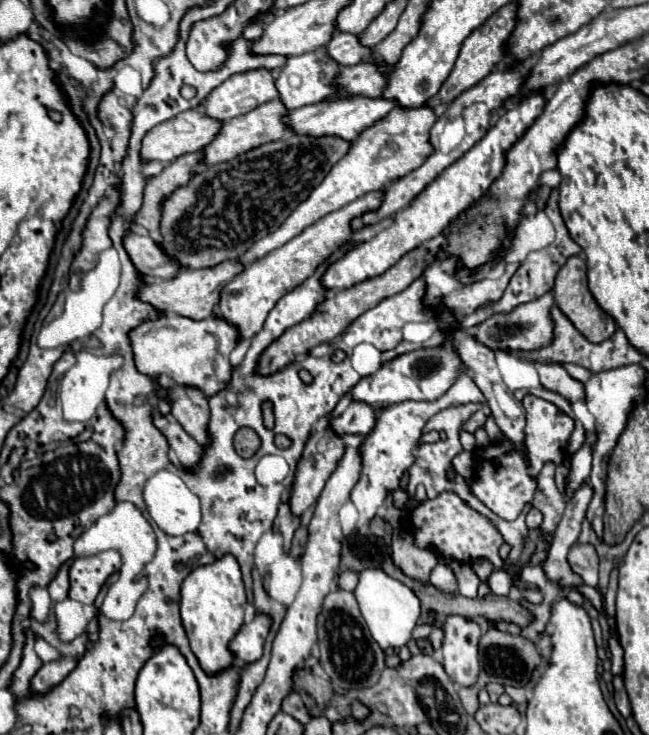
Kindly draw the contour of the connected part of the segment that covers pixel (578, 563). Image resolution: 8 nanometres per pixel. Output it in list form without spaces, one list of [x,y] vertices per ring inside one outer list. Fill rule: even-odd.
[[[575,543],[569,553],[571,567],[579,573],[589,587],[597,587],[599,583],[599,555],[591,543]]]

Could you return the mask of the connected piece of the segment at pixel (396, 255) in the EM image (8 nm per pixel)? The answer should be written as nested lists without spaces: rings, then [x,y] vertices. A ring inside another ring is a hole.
[[[539,93],[539,97],[527,97],[527,101],[509,107],[479,143],[475,143],[459,161],[449,165],[433,183],[429,183],[411,201],[409,207],[395,213],[393,223],[389,227],[385,227],[373,239],[359,243],[355,249],[349,249],[341,259],[331,263],[327,271],[321,275],[321,285],[325,289],[347,289],[365,279],[379,277],[391,265],[395,265],[405,253],[419,247],[423,241],[443,233],[449,221],[455,219],[467,205],[471,205],[471,201],[477,201],[487,191],[491,181],[499,177],[499,173],[503,171],[505,151],[533,125],[535,117],[539,117],[543,107],[545,107],[543,93]]]

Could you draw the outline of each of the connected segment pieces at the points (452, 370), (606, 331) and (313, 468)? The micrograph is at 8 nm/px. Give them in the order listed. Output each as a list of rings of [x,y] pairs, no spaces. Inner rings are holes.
[[[435,347],[435,349],[417,349],[405,355],[395,357],[393,361],[381,365],[381,369],[369,377],[363,377],[355,387],[351,387],[349,395],[353,401],[361,401],[373,407],[393,405],[407,399],[413,401],[433,401],[435,397],[441,397],[449,387],[451,381],[461,373],[463,365],[453,349]]]
[[[575,255],[571,257],[563,269],[557,273],[557,279],[555,279],[555,287],[553,287],[553,297],[555,297],[555,305],[567,315],[567,319],[587,337],[587,341],[591,343],[601,343],[605,339],[609,339],[615,329],[617,329],[617,323],[611,315],[607,315],[599,305],[597,301],[593,299],[591,291],[589,291],[589,285],[587,285],[587,263],[583,259],[583,255]]]
[[[329,429],[309,437],[303,457],[297,463],[289,497],[289,507],[295,517],[303,517],[303,513],[315,505],[331,469],[335,469],[335,461],[339,461],[339,453],[343,453],[343,441]]]

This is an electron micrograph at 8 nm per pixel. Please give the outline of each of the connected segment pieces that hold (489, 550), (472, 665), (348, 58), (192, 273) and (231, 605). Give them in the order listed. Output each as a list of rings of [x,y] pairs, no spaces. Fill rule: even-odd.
[[[443,491],[435,499],[423,501],[413,511],[413,531],[415,531],[415,543],[423,549],[429,545],[435,545],[439,553],[445,555],[445,559],[439,559],[441,563],[449,563],[449,559],[459,559],[463,563],[471,563],[475,559],[489,559],[497,569],[503,565],[503,559],[499,557],[499,547],[503,545],[503,537],[495,533],[495,525],[487,521],[487,517],[475,513],[465,503],[457,501],[455,493]]]
[[[449,615],[443,625],[443,667],[457,685],[475,685],[479,673],[477,643],[481,627],[475,619]]]
[[[335,33],[333,39],[325,45],[325,49],[327,49],[327,55],[333,61],[337,61],[341,67],[357,65],[367,57],[367,53],[371,53],[371,49],[359,45],[357,35],[351,35],[351,33]]]
[[[225,261],[223,265],[215,265],[215,269],[183,269],[167,281],[143,283],[137,291],[137,299],[153,305],[159,313],[175,313],[193,321],[201,321],[213,313],[213,307],[219,301],[219,291],[241,271],[243,267],[237,261]]]
[[[223,555],[221,559],[209,565],[201,565],[185,577],[181,585],[181,619],[191,649],[207,673],[215,675],[233,665],[229,641],[243,625],[245,603],[247,599],[245,599],[241,569],[233,555]]]

